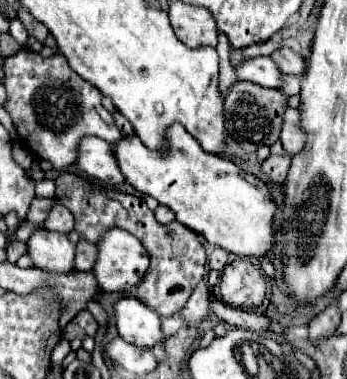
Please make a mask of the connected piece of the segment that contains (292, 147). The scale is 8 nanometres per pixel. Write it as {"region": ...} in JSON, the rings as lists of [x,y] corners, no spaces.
{"region":[[[287,107],[283,111],[283,131],[281,131],[281,143],[289,155],[297,153],[305,145],[305,135],[299,127],[299,111]]]}

